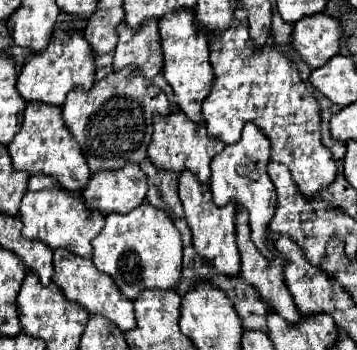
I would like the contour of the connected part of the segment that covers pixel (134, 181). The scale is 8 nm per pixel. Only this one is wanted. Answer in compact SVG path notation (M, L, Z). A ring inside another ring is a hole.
M125 164L117 170L95 170L83 190L89 208L103 212L127 214L137 208L147 194L147 176L139 164Z

